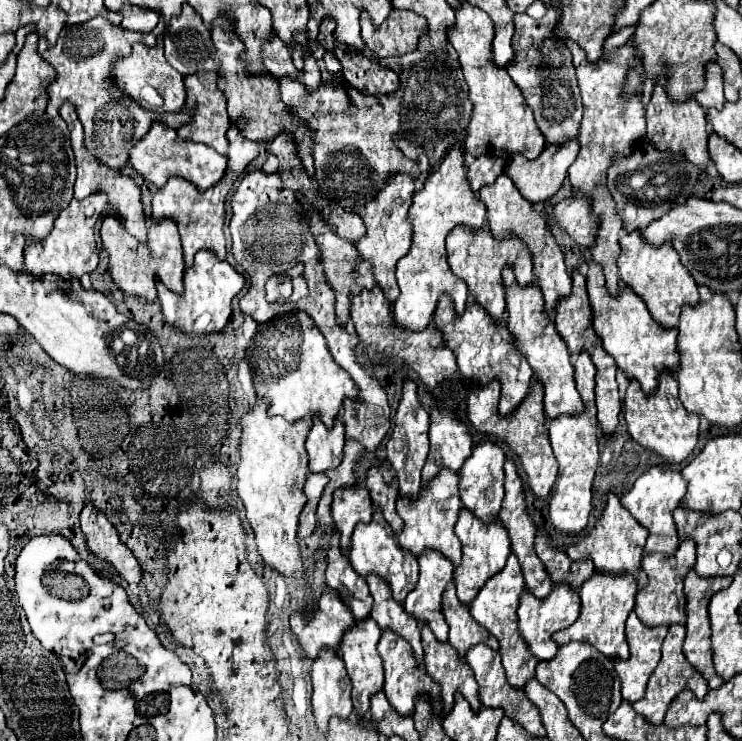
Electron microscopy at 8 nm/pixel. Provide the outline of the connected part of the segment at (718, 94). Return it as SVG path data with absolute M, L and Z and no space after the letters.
M718 63L708 65L708 77L706 77L706 85L696 93L696 101L704 107L704 109L722 109L724 105L724 79L722 79L722 69Z

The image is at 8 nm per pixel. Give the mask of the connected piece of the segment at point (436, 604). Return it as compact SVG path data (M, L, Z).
M426 549L418 557L420 577L416 587L404 599L404 607L418 621L426 621L438 641L448 641L448 625L444 621L440 599L446 585L452 581L454 565L440 551Z

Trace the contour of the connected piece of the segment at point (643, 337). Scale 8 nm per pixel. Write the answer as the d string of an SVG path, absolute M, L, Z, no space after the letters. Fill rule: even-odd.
M594 261L588 263L588 295L590 303L594 309L594 329L598 337L604 343L604 349L614 357L616 365L626 371L628 379L636 379L642 385L642 391L652 393L658 385L658 373L664 369L676 371L678 369L678 359L680 355L676 353L676 337L678 329L666 329L660 323L656 323L650 313L646 303L642 301L640 295L636 295L630 287L620 287L616 295L612 295L606 287L602 267Z

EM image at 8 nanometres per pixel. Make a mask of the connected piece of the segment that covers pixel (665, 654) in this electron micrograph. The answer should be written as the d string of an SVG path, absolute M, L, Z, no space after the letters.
M670 625L670 631L662 643L662 659L658 663L658 667L654 669L654 673L650 675L650 681L648 681L648 687L646 687L646 695L632 703L632 707L636 709L636 713L644 715L650 723L654 725L660 725L664 721L664 715L666 715L666 709L668 705L672 703L672 699L684 691L684 689L690 689L694 691L694 695L698 699L704 699L704 695L708 693L708 683L704 681L704 677L688 663L688 659L684 657L684 651L682 651L682 643L684 643L684 637L686 637L686 627L684 625Z

